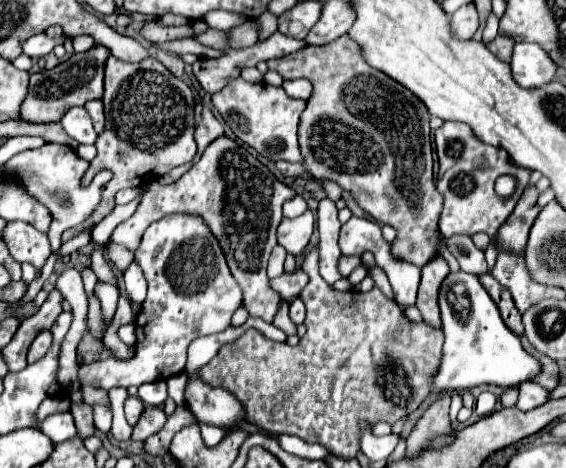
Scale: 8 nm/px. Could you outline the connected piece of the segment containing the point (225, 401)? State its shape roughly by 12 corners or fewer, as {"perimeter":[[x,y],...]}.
{"perimeter":[[188,381],[200,423],[236,429],[244,407],[223,387]]}

